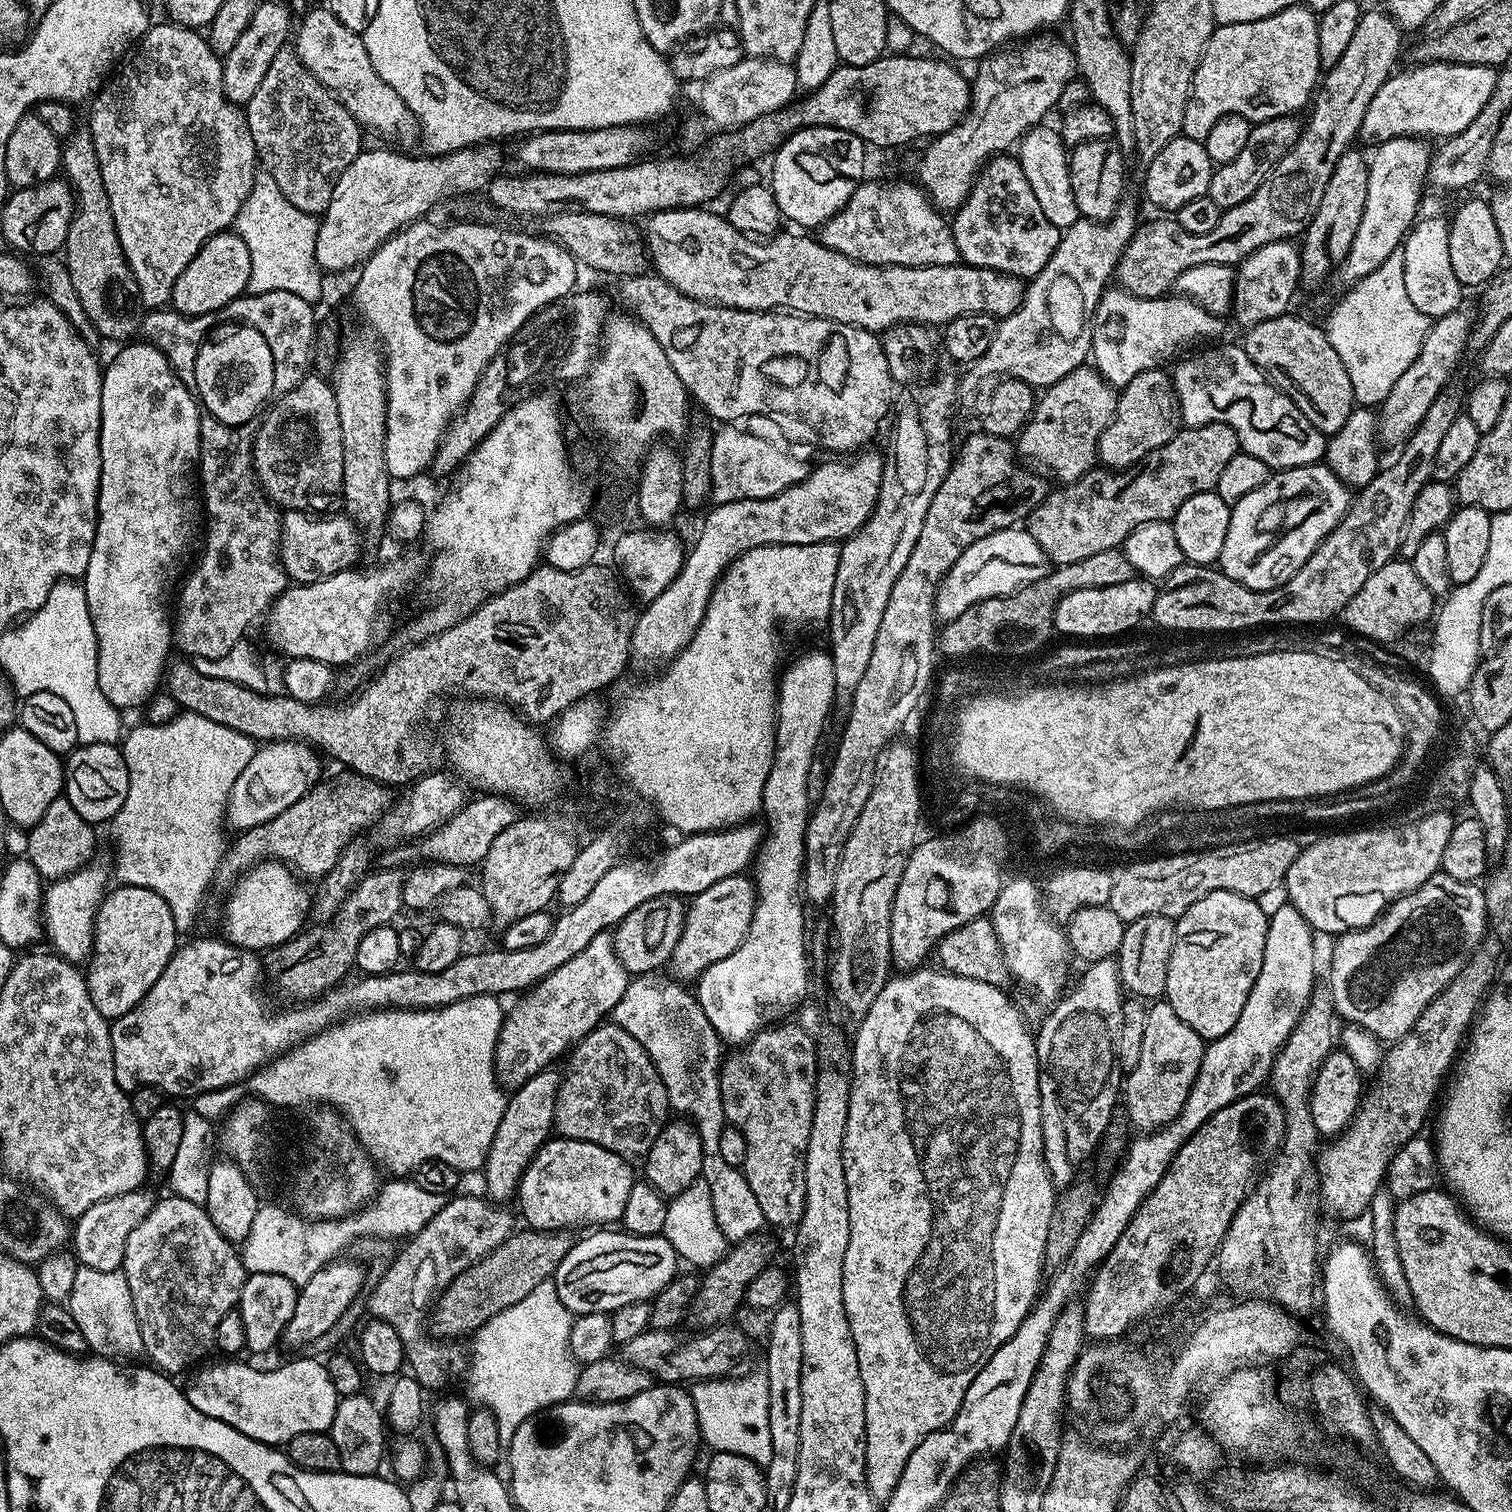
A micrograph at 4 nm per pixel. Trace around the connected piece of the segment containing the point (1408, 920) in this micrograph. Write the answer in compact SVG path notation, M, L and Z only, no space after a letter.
M1437 872L1418 890L1395 900L1384 913L1365 928L1343 933L1332 952L1332 973L1326 983L1332 989L1332 1006L1337 1017L1349 1025L1364 1028L1381 1042L1401 1040L1418 1022L1422 1010L1454 982L1466 962L1486 939L1489 931L1486 898L1479 883L1458 882L1450 874Z

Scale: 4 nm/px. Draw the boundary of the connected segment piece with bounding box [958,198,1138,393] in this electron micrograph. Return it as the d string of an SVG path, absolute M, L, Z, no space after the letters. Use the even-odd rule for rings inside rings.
M1128 198L1121 200L1118 210L1106 222L1081 218L1063 229L1050 262L1046 262L1044 269L1027 281L1024 300L1018 306L1018 310L1014 310L1014 314L1003 317L997 323L994 342L990 342L990 350L986 350L986 354L974 361L965 371L969 372L965 374L964 380L962 376L958 384L961 393L974 391L979 386L980 380L986 379L987 376L1021 380L1031 384L1033 389L1043 390L1054 382L1066 378L1066 374L1081 367L1089 359L1092 350L1090 314L1095 311L1096 304L1099 303L1100 296L1109 283L1107 280L1113 279L1116 266L1120 263L1122 254L1138 227L1136 208L1130 200Z

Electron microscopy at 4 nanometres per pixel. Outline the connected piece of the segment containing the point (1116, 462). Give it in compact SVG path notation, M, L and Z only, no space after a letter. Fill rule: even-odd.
M1163 367L1146 370L1138 374L1129 384L1122 388L1119 393L1116 409L1112 415L1112 421L1106 426L1104 433L1100 435L1100 447L1098 449L1098 460L1103 467L1109 470L1123 470L1139 464L1154 450L1166 446L1175 438L1177 432L1181 431L1182 421L1180 419L1180 404L1176 401L1176 387L1172 385L1171 375Z

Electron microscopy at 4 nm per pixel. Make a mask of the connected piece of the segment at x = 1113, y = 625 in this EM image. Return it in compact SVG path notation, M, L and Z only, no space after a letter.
M1135 578L1120 585L1076 589L1057 602L1053 610L1053 629L1064 638L1116 638L1131 633L1128 632L1131 628L1151 617L1157 591L1157 585L1147 578Z

